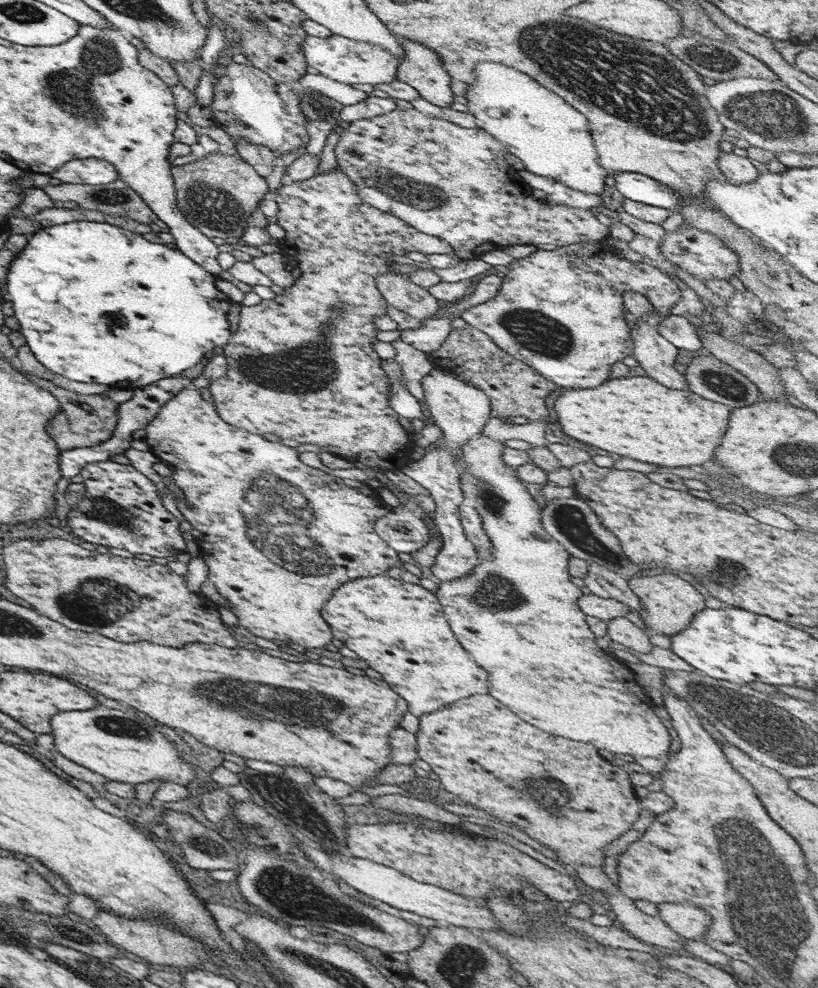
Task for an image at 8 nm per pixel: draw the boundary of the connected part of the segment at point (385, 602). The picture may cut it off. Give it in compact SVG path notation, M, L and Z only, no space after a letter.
M385 574L357 578L338 586L323 604L320 615L335 641L355 652L357 658L379 672L389 688L406 702L407 710L413 716L429 714L460 698L488 694L487 672L463 652L449 628L447 617L441 613L436 596L420 585L393 579Z

